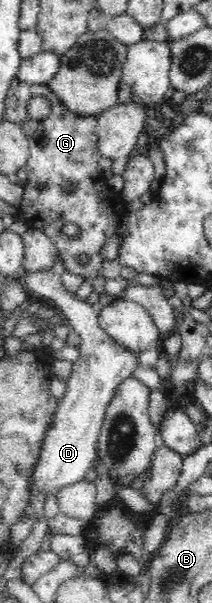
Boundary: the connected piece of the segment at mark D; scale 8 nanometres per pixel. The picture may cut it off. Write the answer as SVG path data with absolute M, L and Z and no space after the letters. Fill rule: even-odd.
M54 269L44 271L22 270L26 287L34 299L43 299L58 307L80 337L80 357L73 363L72 375L66 381L63 398L58 401L56 413L44 433L43 447L38 455L34 473L30 477L31 493L58 493L66 485L84 480L86 472L97 460L98 441L105 411L114 397L118 386L129 378L138 367L138 354L128 348L118 346L110 334L100 327L99 315L87 302L78 301L70 292L66 292L60 272Z

